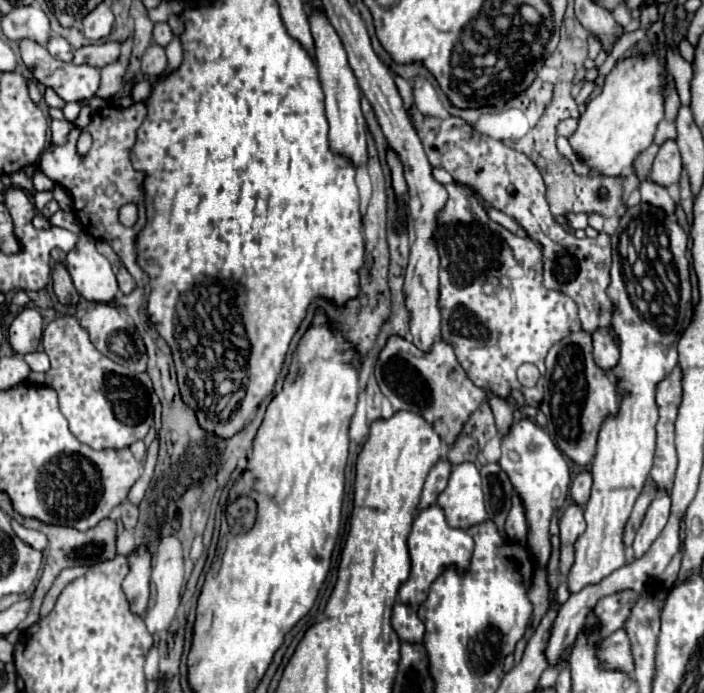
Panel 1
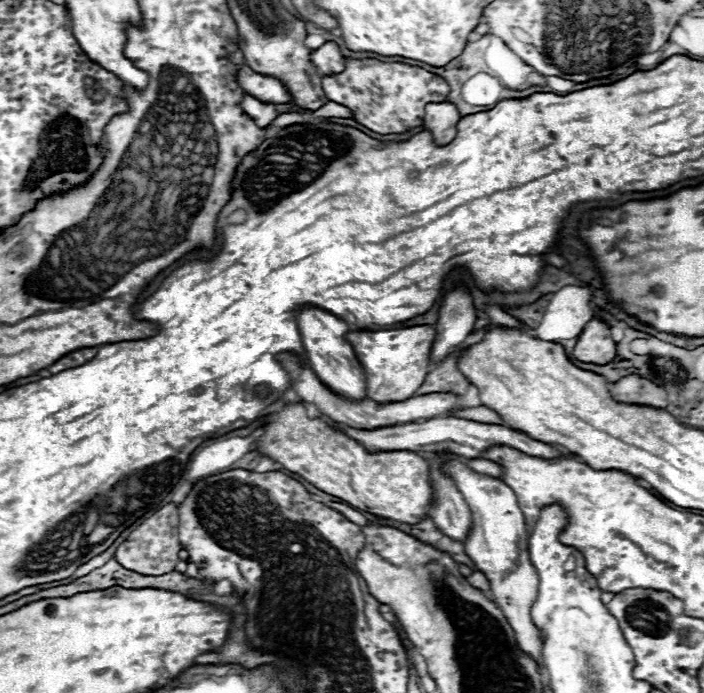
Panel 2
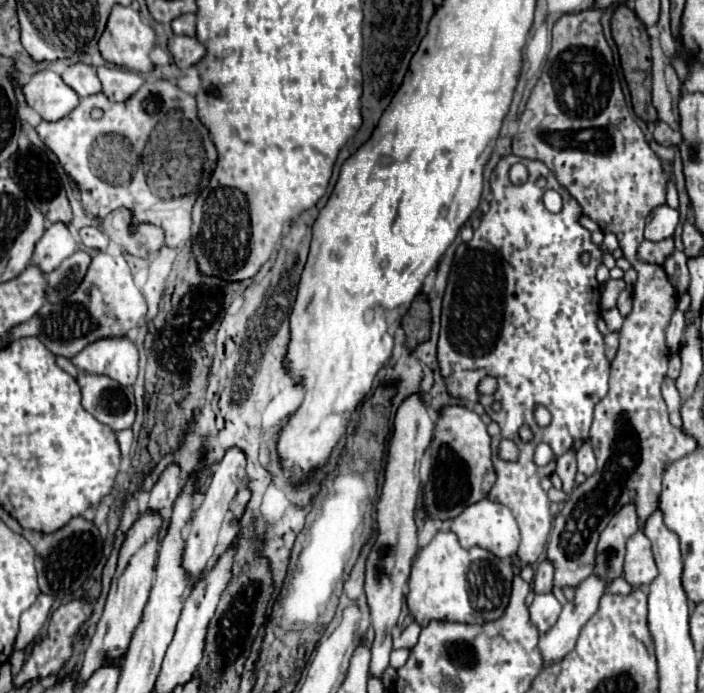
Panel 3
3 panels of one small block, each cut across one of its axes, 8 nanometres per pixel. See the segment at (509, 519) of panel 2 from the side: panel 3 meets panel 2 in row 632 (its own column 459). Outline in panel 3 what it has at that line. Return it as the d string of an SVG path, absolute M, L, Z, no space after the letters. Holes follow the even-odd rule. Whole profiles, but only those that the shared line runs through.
M488 498L468 506L458 518L454 518L452 520L452 532L458 536L458 540L464 548L480 546L480 548L496 554L498 558L508 558L508 556L516 554L518 542L520 542L520 532L518 532L518 526L516 526L512 512L504 504L492 502Z

